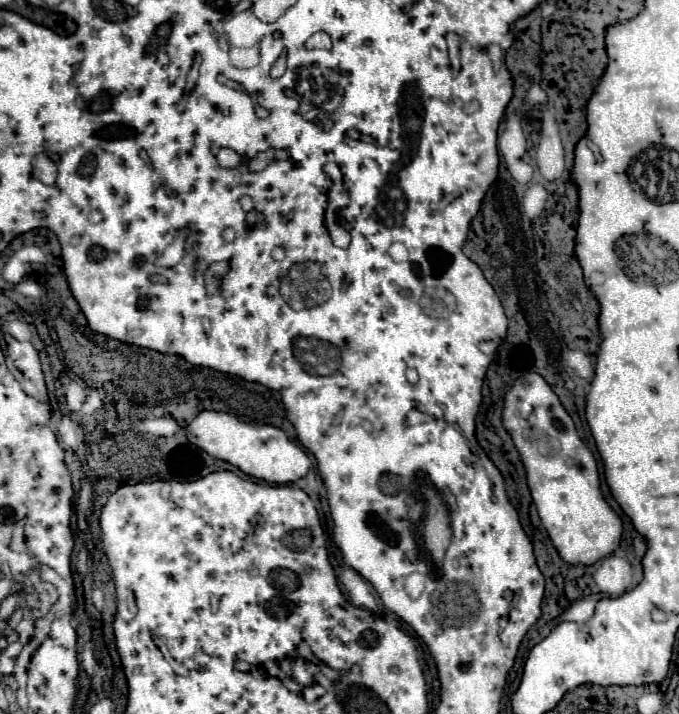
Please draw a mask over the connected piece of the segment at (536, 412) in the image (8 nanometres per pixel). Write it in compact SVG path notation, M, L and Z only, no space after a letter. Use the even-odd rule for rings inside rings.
M524 373L506 393L504 427L520 451L534 505L560 557L570 565L588 567L614 553L622 539L622 519L602 497L590 449L580 441L570 415L540 375Z

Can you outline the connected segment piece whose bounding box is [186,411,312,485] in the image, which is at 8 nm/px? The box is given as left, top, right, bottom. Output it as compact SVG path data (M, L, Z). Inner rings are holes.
M202 411L186 427L186 433L188 433L188 441L192 445L200 447L202 451L206 451L208 455L212 455L216 459L222 459L222 461L230 461L242 473L256 479L264 479L268 483L278 483L278 485L294 483L294 481L302 479L308 473L308 469L312 467L312 461L302 451L302 447L292 443L284 435L282 429L272 427L272 425L252 427L248 423L238 421L236 417L232 417L228 413Z

